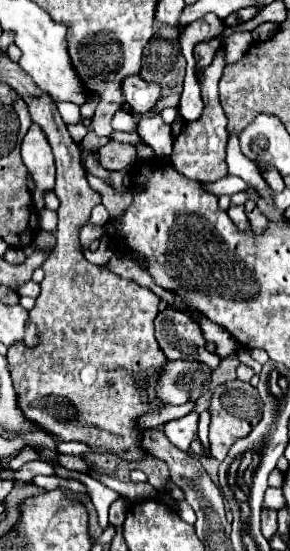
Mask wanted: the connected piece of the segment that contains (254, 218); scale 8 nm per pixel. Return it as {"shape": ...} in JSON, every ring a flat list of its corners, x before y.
{"shape":[[247,191,247,195,251,197,247,203,245,203,245,211,247,211,247,219,249,219,249,223,251,223,251,227,253,227,253,231,255,233,261,233,265,227,267,227,267,219,265,219,265,215,257,209,257,205,255,205,255,199,259,197,259,193,255,193,255,191]]}

